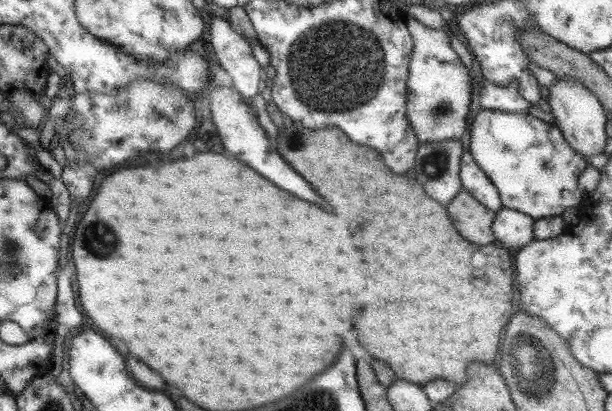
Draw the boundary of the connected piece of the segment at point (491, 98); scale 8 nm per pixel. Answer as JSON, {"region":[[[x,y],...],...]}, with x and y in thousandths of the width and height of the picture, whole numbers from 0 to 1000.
{"region":[[[792,190],[786,200],[783,229],[786,231],[784,255],[796,268],[858,277],[864,275],[863,265],[871,258],[851,229],[846,229],[842,209],[822,214],[822,209],[812,209]]]}

